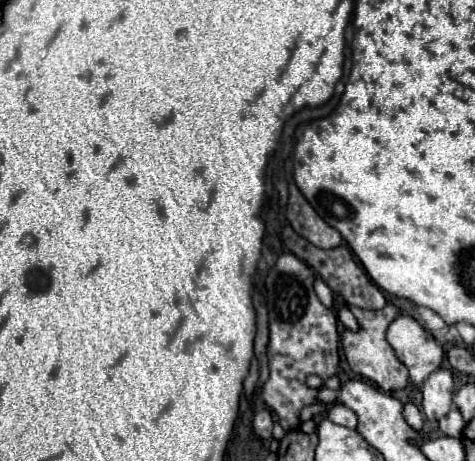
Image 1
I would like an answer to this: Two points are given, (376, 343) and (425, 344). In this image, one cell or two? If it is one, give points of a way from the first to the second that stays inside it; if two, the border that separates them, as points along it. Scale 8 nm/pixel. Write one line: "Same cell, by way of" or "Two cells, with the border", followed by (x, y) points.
Two cells, with the border (402, 312), (399, 317), (392, 320), (391, 325), (387, 329), (386, 338), (389, 345), (395, 350), (400, 362), (407, 366), (410, 384)

